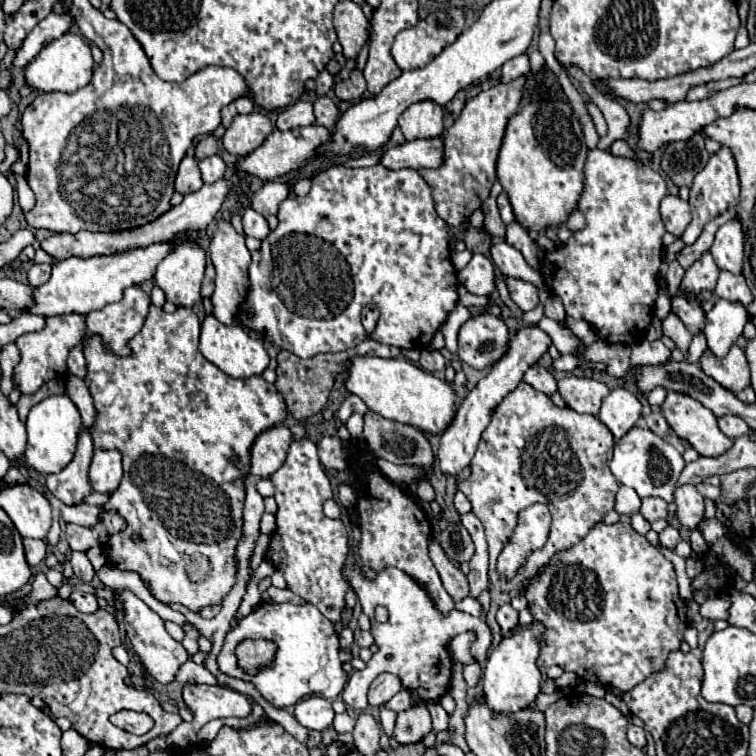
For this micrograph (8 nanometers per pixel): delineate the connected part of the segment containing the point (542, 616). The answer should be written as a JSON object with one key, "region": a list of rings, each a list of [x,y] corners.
{"region":[[[596,524],[576,546],[552,556],[544,574],[536,576],[526,590],[530,610],[536,620],[548,626],[548,642],[540,650],[538,666],[560,666],[574,672],[582,682],[612,686],[622,692],[632,690],[652,672],[666,668],[668,654],[680,650],[688,626],[686,602],[678,594],[678,580],[670,560],[666,560],[630,524]]]}

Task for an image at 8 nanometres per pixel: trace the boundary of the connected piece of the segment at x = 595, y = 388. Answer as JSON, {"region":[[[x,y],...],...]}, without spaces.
{"region":[[[566,376],[558,380],[558,392],[564,398],[566,406],[576,410],[578,414],[598,414],[602,398],[610,392],[610,388],[594,378],[578,378]]]}

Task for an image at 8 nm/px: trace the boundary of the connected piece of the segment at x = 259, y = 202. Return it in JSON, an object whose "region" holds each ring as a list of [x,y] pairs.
{"region":[[[270,180],[270,182],[264,182],[256,192],[252,192],[248,200],[256,212],[270,216],[278,212],[280,202],[288,198],[288,194],[290,194],[290,186],[286,184],[286,180]]]}

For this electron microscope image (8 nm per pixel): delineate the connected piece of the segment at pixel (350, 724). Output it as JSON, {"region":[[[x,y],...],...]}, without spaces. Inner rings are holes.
{"region":[[[347,712],[336,714],[332,726],[339,734],[351,733],[355,726],[355,720],[351,719]]]}

